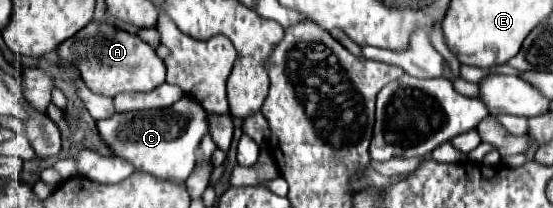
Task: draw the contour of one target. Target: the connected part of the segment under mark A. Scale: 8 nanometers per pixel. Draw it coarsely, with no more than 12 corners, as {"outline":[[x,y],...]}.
{"outline":[[90,22],[58,48],[94,94],[150,92],[166,64],[140,36]]}

